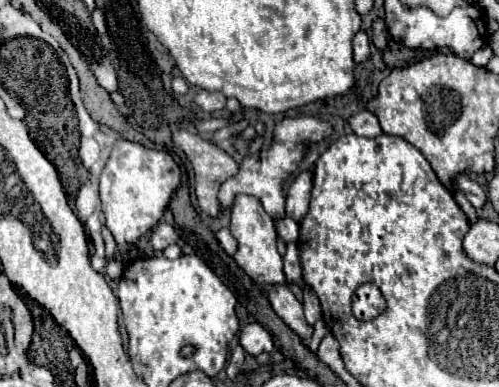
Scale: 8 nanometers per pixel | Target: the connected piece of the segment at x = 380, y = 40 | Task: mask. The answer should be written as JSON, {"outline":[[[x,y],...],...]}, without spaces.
{"outline":[[[376,19],[372,25],[372,43],[376,49],[384,49],[388,43],[388,29],[382,19]]]}

